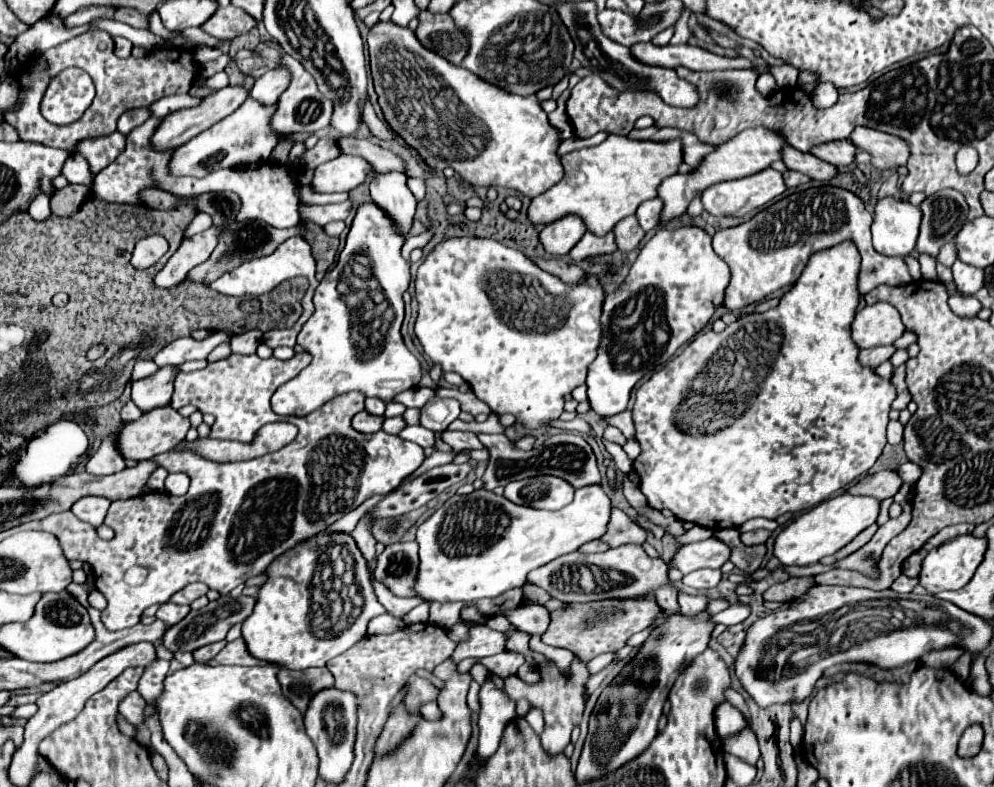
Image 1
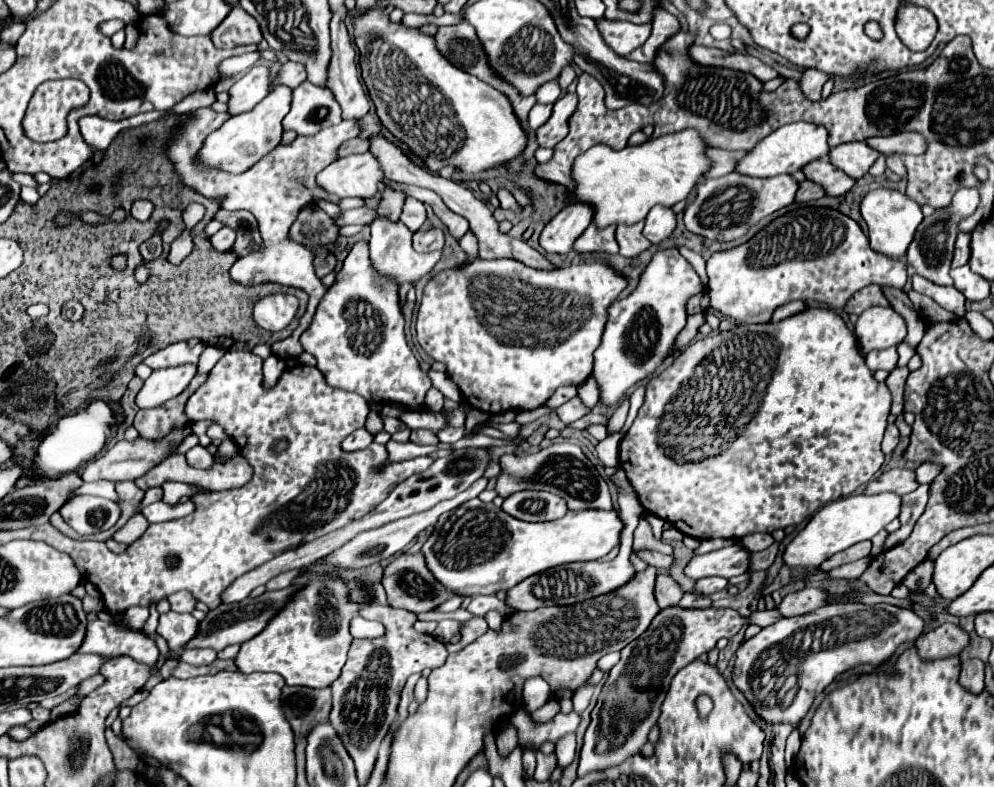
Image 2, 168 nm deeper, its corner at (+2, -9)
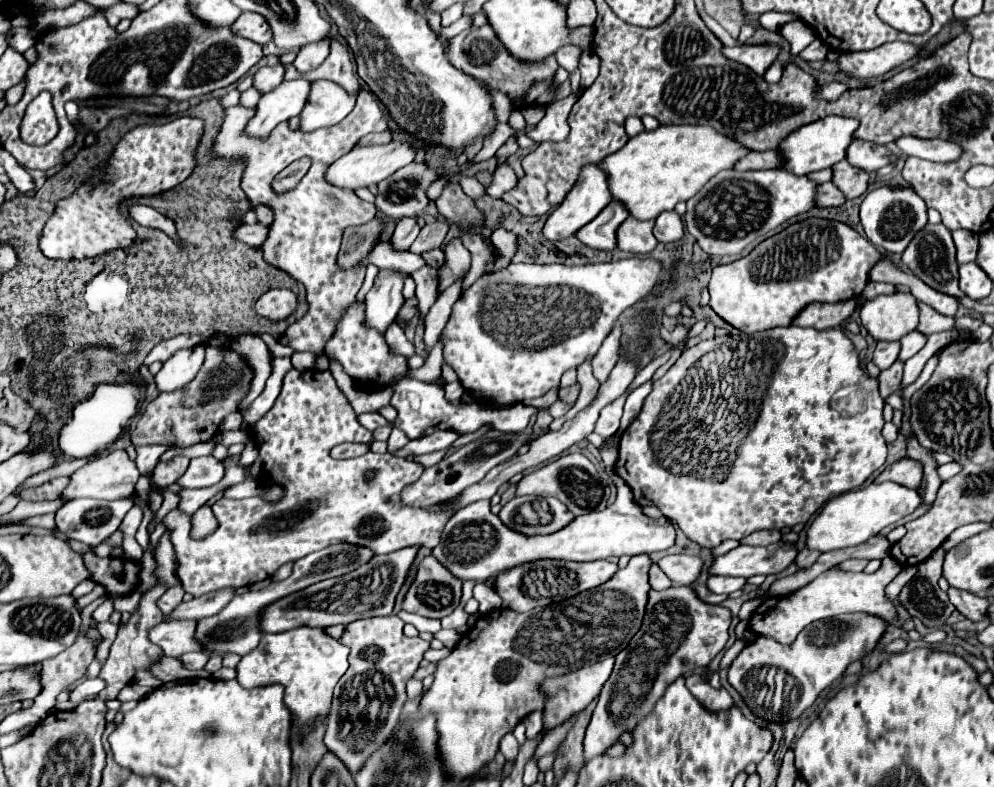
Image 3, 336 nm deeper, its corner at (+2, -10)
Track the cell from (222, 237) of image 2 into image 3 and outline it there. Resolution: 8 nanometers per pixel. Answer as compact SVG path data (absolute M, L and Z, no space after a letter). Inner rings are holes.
M243 224L243 226L239 226L235 230L235 238L239 242L251 244L251 246L261 246L267 240L267 232L269 232L269 226L263 226L263 224Z

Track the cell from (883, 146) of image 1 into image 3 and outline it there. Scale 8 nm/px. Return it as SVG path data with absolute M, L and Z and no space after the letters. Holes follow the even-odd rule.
M903 136L895 144L901 148L903 156L915 156L915 158L933 160L933 162L951 162L963 154L963 148L959 144L939 140L939 138L921 140L913 136Z

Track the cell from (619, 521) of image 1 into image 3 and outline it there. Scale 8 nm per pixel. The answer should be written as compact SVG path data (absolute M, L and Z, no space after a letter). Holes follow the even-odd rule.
M689 554L663 556L657 564L673 580L673 584L683 584L683 586L691 586L699 578L703 568L703 560L699 556L689 556Z

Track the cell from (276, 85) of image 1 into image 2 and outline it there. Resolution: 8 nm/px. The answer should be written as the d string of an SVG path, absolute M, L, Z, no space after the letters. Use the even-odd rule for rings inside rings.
M287 61L279 67L277 75L271 79L271 87L269 91L273 91L273 87L291 87L295 89L299 83L303 83L307 79L307 73L305 73L305 67L299 65L299 63L293 63L293 61Z

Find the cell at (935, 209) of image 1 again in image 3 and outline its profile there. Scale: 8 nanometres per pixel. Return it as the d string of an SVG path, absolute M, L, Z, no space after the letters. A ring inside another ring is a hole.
M927 224L923 230L919 230L903 252L903 264L907 268L911 268L915 272L915 276L919 276L927 286L931 286L943 294L955 296L955 298L965 296L959 288L959 272L957 272L959 264L955 260L955 244L951 238L951 230L947 230L943 224L937 224L937 226Z

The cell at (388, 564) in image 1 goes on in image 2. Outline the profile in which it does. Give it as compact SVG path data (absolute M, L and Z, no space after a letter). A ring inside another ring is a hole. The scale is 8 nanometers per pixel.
M403 553L399 555L395 561L391 561L385 571L383 571L383 579L381 585L387 591L387 601L391 607L403 607L409 609L413 613L421 613L421 611L433 611L437 605L441 605L443 601L447 601L449 597L453 597L451 591L447 591L445 587L441 587L435 577L429 573L427 565L425 565L425 557L423 553Z

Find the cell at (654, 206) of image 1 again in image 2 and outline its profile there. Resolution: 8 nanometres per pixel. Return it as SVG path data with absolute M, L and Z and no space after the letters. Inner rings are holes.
M655 205L649 215L645 217L645 229L643 235L651 241L651 243L659 243L665 237L669 237L675 229L675 213L669 207L663 205Z

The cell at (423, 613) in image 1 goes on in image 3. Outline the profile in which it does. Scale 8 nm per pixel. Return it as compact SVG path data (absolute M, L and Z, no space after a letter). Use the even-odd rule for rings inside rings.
M295 628L283 634L265 634L255 652L241 658L237 666L237 682L243 688L259 688L267 684L285 686L285 706L291 710L293 724L299 728L299 738L305 738L315 722L329 716L333 688L345 674L349 662L349 648L333 640L323 628Z

